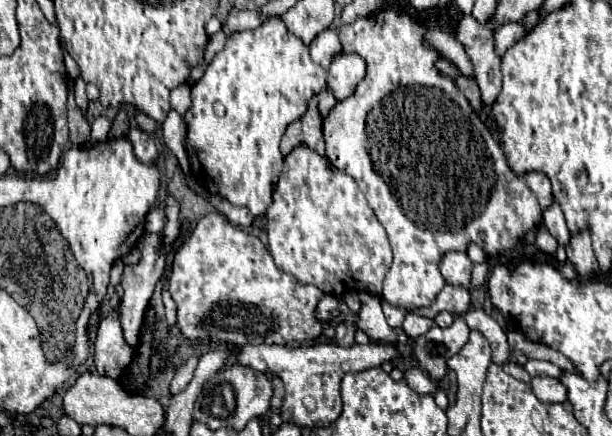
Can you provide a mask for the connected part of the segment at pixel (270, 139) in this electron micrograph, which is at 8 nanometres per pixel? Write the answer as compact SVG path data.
M269 17L257 29L235 31L233 35L229 35L225 47L205 67L205 73L195 83L195 89L191 89L193 103L185 113L187 123L185 149L189 155L191 175L211 195L219 197L223 195L233 205L247 207L253 215L263 215L267 205L271 205L271 197L275 193L275 185L283 167L279 141L287 125L297 121L307 111L307 101L323 89L325 81L327 71L311 61L307 45L303 45L299 37L289 33L279 17Z

